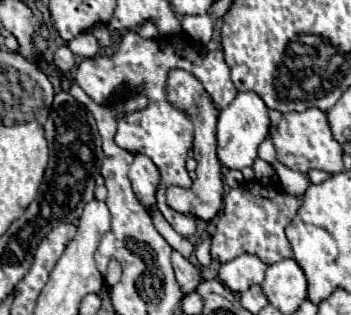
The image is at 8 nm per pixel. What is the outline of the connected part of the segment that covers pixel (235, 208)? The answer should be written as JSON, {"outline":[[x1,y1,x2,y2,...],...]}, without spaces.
{"outline":[[245,182,239,188,229,190,225,196,223,212,219,214,213,238,211,238,211,258,225,264,241,254,259,256,267,266,291,258,291,246,285,238,285,226,291,224,297,210,303,204,301,196,291,196,277,186,263,186,259,182]]}

